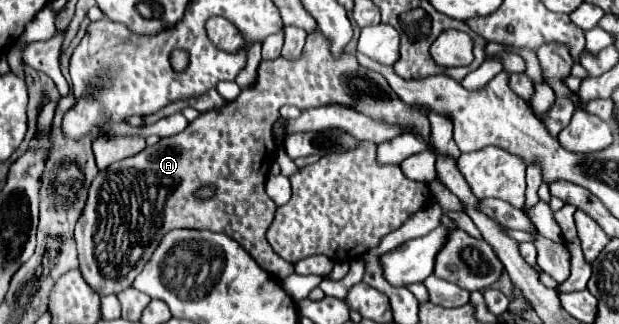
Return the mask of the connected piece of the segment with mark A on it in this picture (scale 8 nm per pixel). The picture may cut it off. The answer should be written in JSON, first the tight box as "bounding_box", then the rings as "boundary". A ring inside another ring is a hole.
{"bounding_box":[74,32,430,296],"boundary":[[[320,32],[310,34],[306,38],[302,58],[298,58],[296,62],[288,62],[286,58],[260,62],[258,82],[254,88],[242,90],[236,100],[226,102],[222,108],[200,114],[180,134],[162,138],[156,146],[146,146],[140,154],[132,158],[124,158],[108,166],[94,178],[88,192],[84,214],[80,216],[80,222],[76,224],[76,236],[74,236],[78,244],[80,272],[84,270],[82,274],[84,280],[100,296],[118,294],[120,290],[130,288],[132,278],[140,274],[140,270],[144,268],[144,262],[148,262],[148,258],[160,244],[160,238],[174,228],[198,228],[198,230],[222,232],[230,236],[232,240],[240,242],[240,246],[272,276],[278,276],[282,280],[288,274],[292,274],[294,272],[292,264],[284,262],[278,254],[274,254],[272,246],[266,240],[266,232],[270,224],[274,222],[274,214],[278,208],[264,192],[266,176],[276,158],[272,122],[280,118],[278,110],[284,104],[292,104],[292,106],[298,106],[300,110],[306,110],[306,108],[326,106],[328,102],[348,102],[348,106],[356,106],[360,112],[372,118],[388,120],[388,122],[404,122],[404,120],[416,122],[416,126],[424,130],[424,140],[428,142],[428,134],[430,134],[428,118],[416,118],[416,112],[408,104],[400,102],[396,94],[392,94],[390,86],[384,82],[380,74],[364,70],[358,64],[358,60],[346,52],[344,52],[344,58],[332,58],[332,54],[328,54],[328,44],[324,42],[324,36]],[[206,184],[216,184],[218,188],[216,196],[210,200],[196,200],[194,192]]]}

